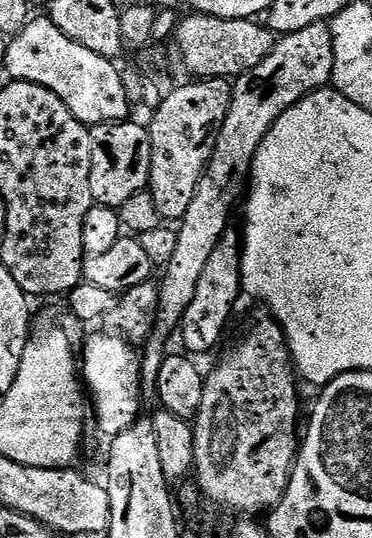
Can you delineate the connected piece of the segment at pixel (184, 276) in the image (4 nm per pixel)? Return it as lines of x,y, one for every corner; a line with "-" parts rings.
321,23
305,27
303,31
283,34
270,51
270,55
266,55
266,59
262,59
262,63
258,63
258,67
254,67
250,71
246,71
241,77
235,78
232,85
230,111
226,111
226,123
222,123
222,131
216,140
210,163
205,167
202,179
194,191
194,199
190,199
190,207
186,207
186,215
181,217
178,222
176,242
172,248
172,254
168,264
162,269
164,278
158,281
160,309
156,313
156,325
152,329
152,336
143,346
143,349
145,348
144,353
142,349
142,356
140,357
141,398
155,398
158,370
162,367
166,356
164,341
170,340
179,330
180,323
184,320
186,307
190,307
190,303
194,299
194,291
198,287
198,279
202,276
206,262
210,259
210,254
213,253
218,239
222,239
222,235
230,227
231,221
228,220
232,217
232,208
235,207
236,200
239,197
241,200
242,194
245,192
246,182
252,172
252,161
256,158
256,152
262,139
266,139
270,127
274,127
274,123
287,109
297,105
303,97
309,97
316,90
325,88
331,82
334,61
334,43
330,28
327,24

